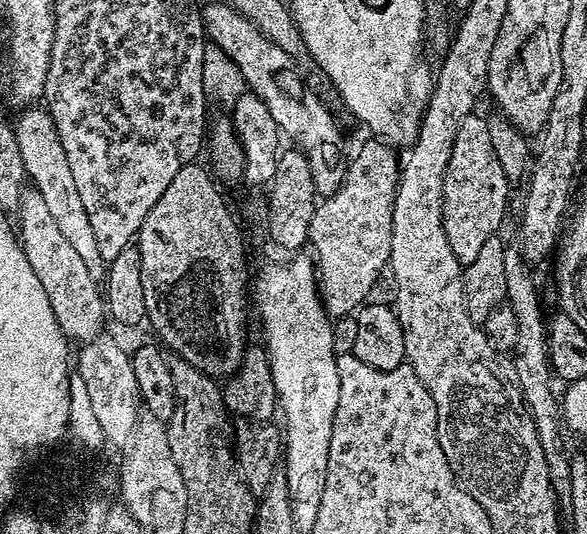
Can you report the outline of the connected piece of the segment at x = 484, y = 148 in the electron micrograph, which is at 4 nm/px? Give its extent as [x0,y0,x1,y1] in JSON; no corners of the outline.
[443,112,509,267]

